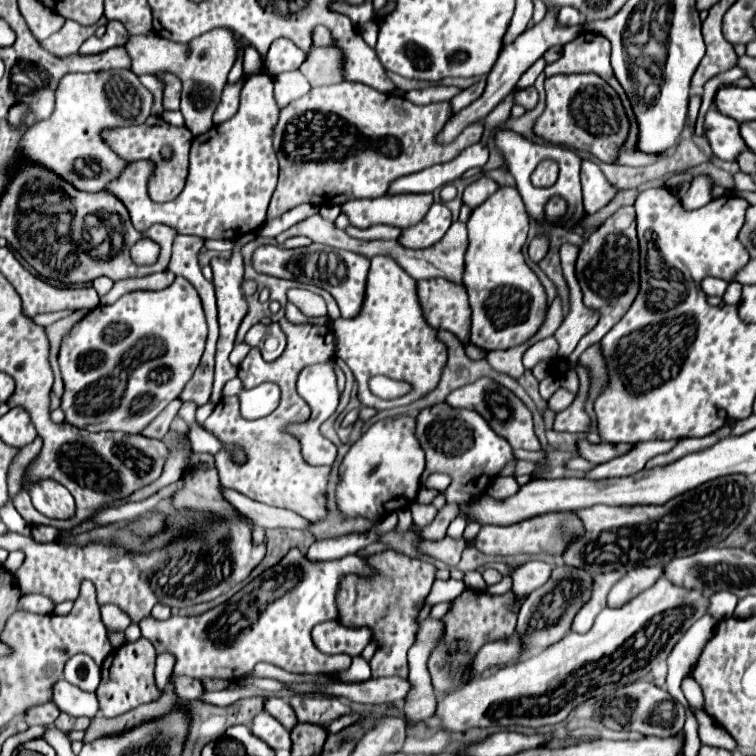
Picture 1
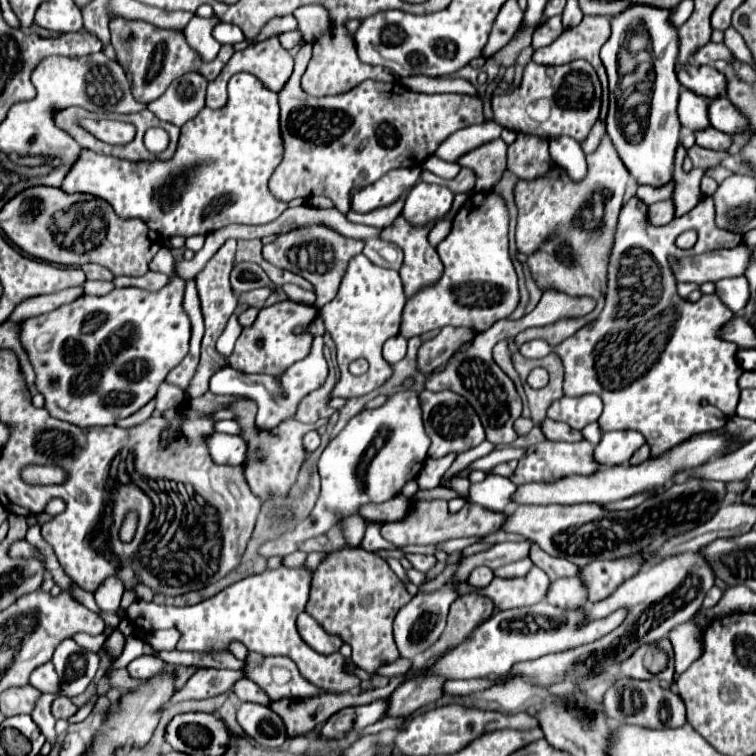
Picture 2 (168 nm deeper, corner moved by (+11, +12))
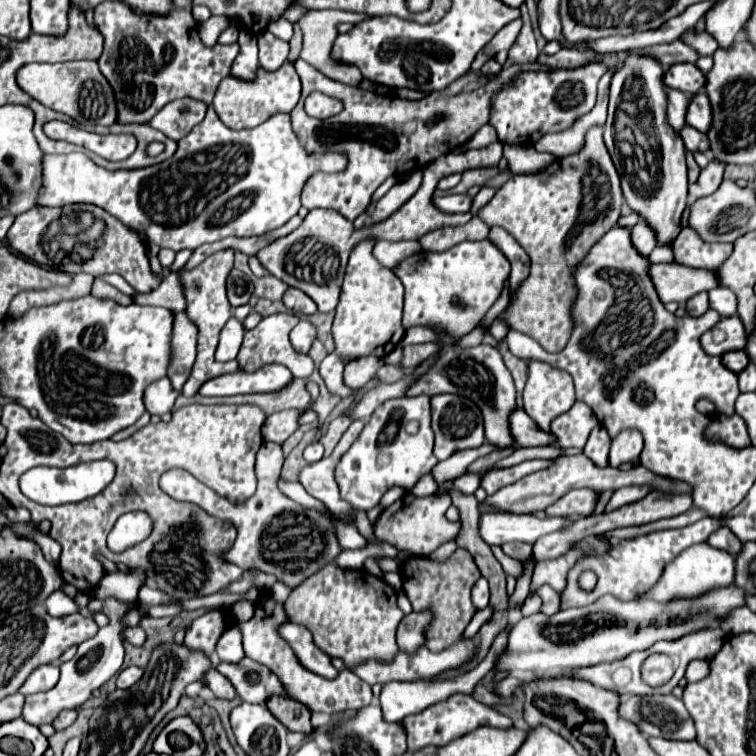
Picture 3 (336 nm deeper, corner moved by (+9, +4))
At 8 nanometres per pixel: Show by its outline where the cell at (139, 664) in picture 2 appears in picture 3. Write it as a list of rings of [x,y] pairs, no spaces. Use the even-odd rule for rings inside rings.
[[[129,666],[125,670],[119,672],[119,678],[117,678],[117,688],[131,688],[133,684],[137,684],[143,676],[143,668],[139,666]]]

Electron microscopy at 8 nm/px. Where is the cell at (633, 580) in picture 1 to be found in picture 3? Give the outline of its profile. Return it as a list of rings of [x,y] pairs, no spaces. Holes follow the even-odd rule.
[[[719,526],[717,532],[711,532],[711,536],[705,540],[709,546],[719,548],[719,550],[727,550],[729,554],[739,552],[741,542],[737,536],[733,536],[733,532],[729,530],[729,526]]]

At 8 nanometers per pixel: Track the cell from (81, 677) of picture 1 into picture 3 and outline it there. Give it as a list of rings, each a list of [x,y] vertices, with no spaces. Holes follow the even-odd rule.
[[[93,598],[89,602],[89,608],[93,612],[103,612],[109,618],[109,626],[99,628],[99,632],[95,634],[95,638],[91,638],[87,642],[81,642],[77,654],[69,662],[63,662],[61,664],[61,678],[55,684],[55,688],[47,690],[47,692],[31,694],[31,696],[25,698],[23,718],[27,722],[31,722],[35,726],[51,724],[57,718],[59,712],[79,708],[91,696],[93,690],[97,690],[101,684],[105,684],[113,674],[117,674],[121,670],[123,652],[125,652],[123,650],[123,640],[121,640],[121,630],[123,630],[121,618],[123,618],[123,614],[129,608],[135,608],[135,606],[137,606],[137,602],[131,604],[131,606],[125,606],[125,604],[119,604],[117,600],[97,600],[97,598]]]

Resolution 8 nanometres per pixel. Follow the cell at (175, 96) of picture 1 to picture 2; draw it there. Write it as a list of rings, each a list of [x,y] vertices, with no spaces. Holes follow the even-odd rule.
[[[121,16],[111,18],[109,28],[111,28],[111,44],[117,54],[117,64],[121,64],[121,68],[125,68],[125,74],[131,80],[131,92],[133,92],[135,100],[141,104],[149,104],[149,102],[157,100],[175,78],[189,74],[189,72],[199,72],[209,82],[215,80],[217,74],[221,72],[221,68],[229,62],[229,58],[235,52],[231,44],[223,44],[213,62],[203,62],[197,56],[197,52],[193,52],[193,48],[189,48],[185,34],[181,30],[163,30],[149,22],[125,20]]]

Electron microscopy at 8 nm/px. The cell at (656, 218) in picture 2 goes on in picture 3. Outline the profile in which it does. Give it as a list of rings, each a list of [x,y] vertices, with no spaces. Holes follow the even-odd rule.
[[[637,222],[633,228],[631,228],[631,240],[635,244],[635,248],[643,254],[643,256],[649,256],[651,250],[655,248],[657,244],[657,234],[655,230],[645,224],[645,222]]]

